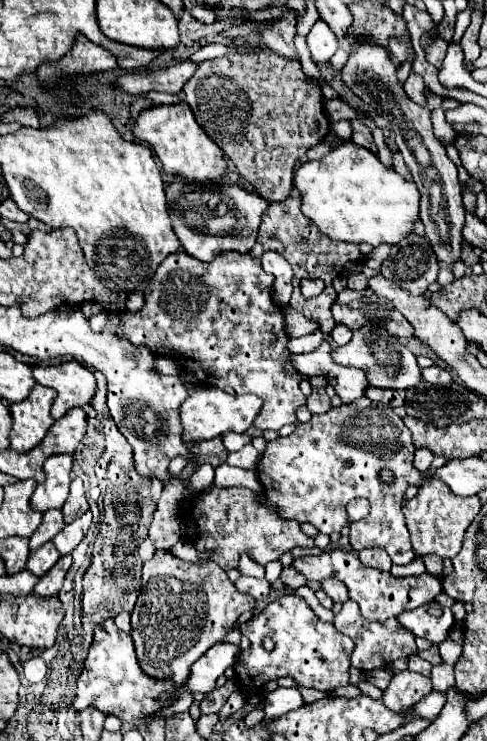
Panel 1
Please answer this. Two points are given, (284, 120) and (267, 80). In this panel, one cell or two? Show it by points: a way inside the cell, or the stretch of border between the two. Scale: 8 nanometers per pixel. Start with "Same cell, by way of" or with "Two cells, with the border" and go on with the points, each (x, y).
Same cell, by way of (278, 98)

